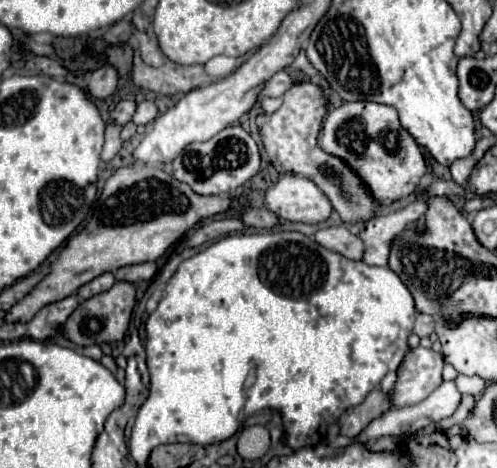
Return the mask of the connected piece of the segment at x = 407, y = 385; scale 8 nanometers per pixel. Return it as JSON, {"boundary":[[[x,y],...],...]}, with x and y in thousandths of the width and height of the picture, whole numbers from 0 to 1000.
{"boundary":[[[827,744],[791,829],[791,868],[811,872],[859,850],[891,812],[891,761],[867,744]]]}

